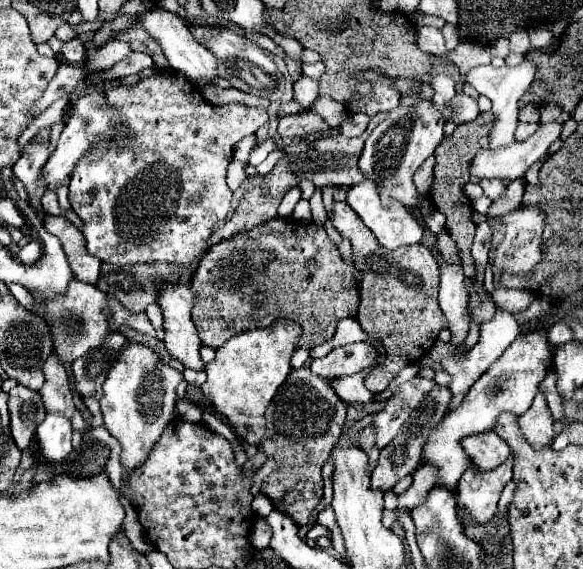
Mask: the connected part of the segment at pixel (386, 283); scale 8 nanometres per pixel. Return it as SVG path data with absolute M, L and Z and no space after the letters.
M335 203L329 213L333 227L351 241L353 263L361 271L361 303L357 321L367 335L377 337L385 347L385 361L377 365L365 379L365 387L373 393L381 393L407 365L419 363L437 341L441 329L447 327L445 315L437 303L439 293L439 263L433 251L425 245L407 245L389 251L377 243L373 233L363 225L361 217L349 209L347 203Z

